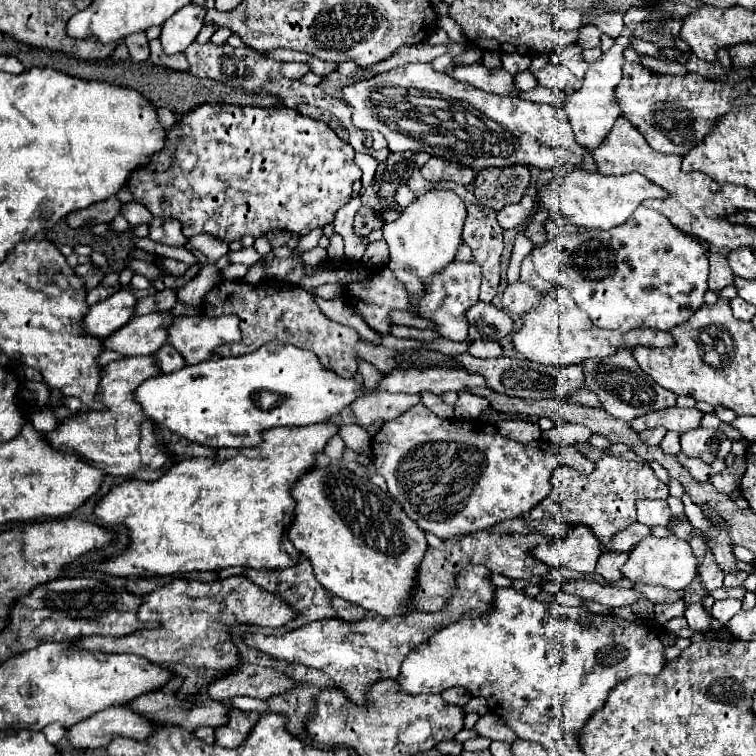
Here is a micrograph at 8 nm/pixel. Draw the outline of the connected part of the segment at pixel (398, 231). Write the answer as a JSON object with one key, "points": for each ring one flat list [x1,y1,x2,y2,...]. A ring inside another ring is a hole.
{"points":[[432,190,416,198,408,208,402,210,400,218,382,228,384,240,390,248,390,270,404,284,410,298,416,302,426,294,426,280,436,276,450,264,460,248,462,224,466,218,466,208,454,192]]}

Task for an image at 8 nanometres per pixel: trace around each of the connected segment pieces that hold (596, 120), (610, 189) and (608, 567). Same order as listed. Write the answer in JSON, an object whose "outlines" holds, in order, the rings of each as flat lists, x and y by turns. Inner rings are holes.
{"outlines":[[[625,26,622,36,614,42,614,46,608,52,604,52,596,62,590,64,590,70,588,70,588,76,584,78,582,88,570,94,566,102,562,104,562,110,574,128,576,140,584,144,586,148,596,148,602,142,602,138,606,138,610,128,614,126,614,120,620,116,618,104,614,104,614,88,618,86,618,80,622,78,622,64,624,64,622,50,630,46,628,42,630,42,632,32]],[[574,168,572,172,566,172,566,176,558,180,548,180,536,196,538,208,544,208,550,212,550,218,564,218,566,222,582,228,582,230,594,230,594,228,614,228,618,224,624,224,632,212,640,206,646,198,662,198,666,192,652,184,650,180,642,178,640,174,624,174,624,176,602,176,602,174,590,174,586,170]],[[604,552,598,558,596,573,600,574,607,582,620,580,620,566,623,566,629,557,628,552]]]}

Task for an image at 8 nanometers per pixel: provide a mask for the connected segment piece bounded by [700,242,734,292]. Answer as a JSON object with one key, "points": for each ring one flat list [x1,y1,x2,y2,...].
{"points":[[700,242,702,248,708,252,710,258,710,280,708,280,708,288,714,292,720,292,724,286,730,286,734,282,734,272,726,262,726,256,722,252,718,252,716,246,708,244,708,242]]}

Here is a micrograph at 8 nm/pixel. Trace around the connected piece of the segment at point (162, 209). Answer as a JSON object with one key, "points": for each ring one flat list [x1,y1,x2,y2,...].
{"points":[[200,104,198,108,190,110,188,114,180,116,178,124,166,130,166,146,150,156,150,162,146,166,140,166,130,172,130,178,126,182,126,188,132,192,134,200,144,204,154,216,174,216,182,222,182,232,192,238,202,232,210,232,224,242,240,240,244,234,250,234,254,238,262,236,266,230,278,228,288,230,292,234,304,236,314,228,320,228,324,224,330,224,334,220,334,214,340,206,344,206,350,200,354,180,360,180,362,172,354,162,354,148,348,142,342,142,324,122,312,120,308,116,302,116,294,112,292,108,254,108,254,106,230,106,230,104]]}

